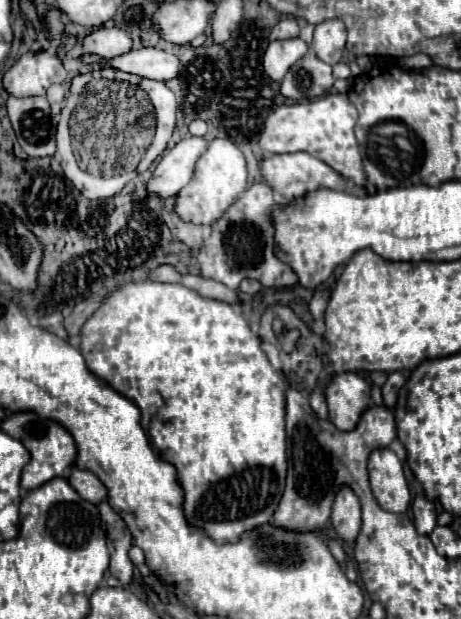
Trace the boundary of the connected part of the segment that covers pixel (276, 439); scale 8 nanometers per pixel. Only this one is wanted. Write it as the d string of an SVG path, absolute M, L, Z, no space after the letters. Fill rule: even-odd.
M124 283L84 323L80 353L96 377L114 385L118 393L140 407L142 427L162 459L178 469L178 479L186 493L184 513L190 525L204 529L216 543L228 543L238 541L244 531L264 525L274 517L288 467L284 431L286 381L270 365L260 347L260 337L250 331L238 311L228 303L204 299L178 283ZM130 293L148 293L152 297L152 305L142 309L142 321L136 321L136 325L128 323Z

